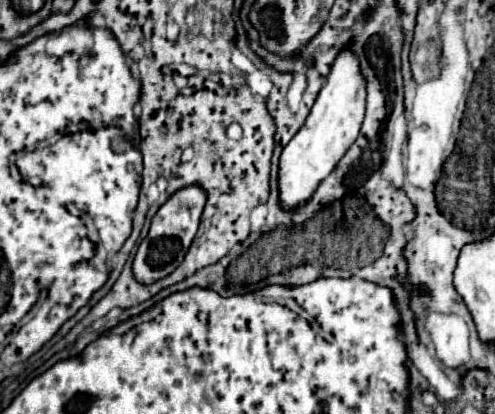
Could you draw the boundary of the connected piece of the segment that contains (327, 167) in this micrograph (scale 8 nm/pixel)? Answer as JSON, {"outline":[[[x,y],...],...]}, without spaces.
{"outline":[[[343,50],[337,56],[305,124],[281,152],[279,204],[283,210],[295,210],[307,204],[315,194],[319,182],[333,172],[349,146],[357,140],[365,114],[365,96],[365,78],[361,76],[359,62],[351,50]]]}

